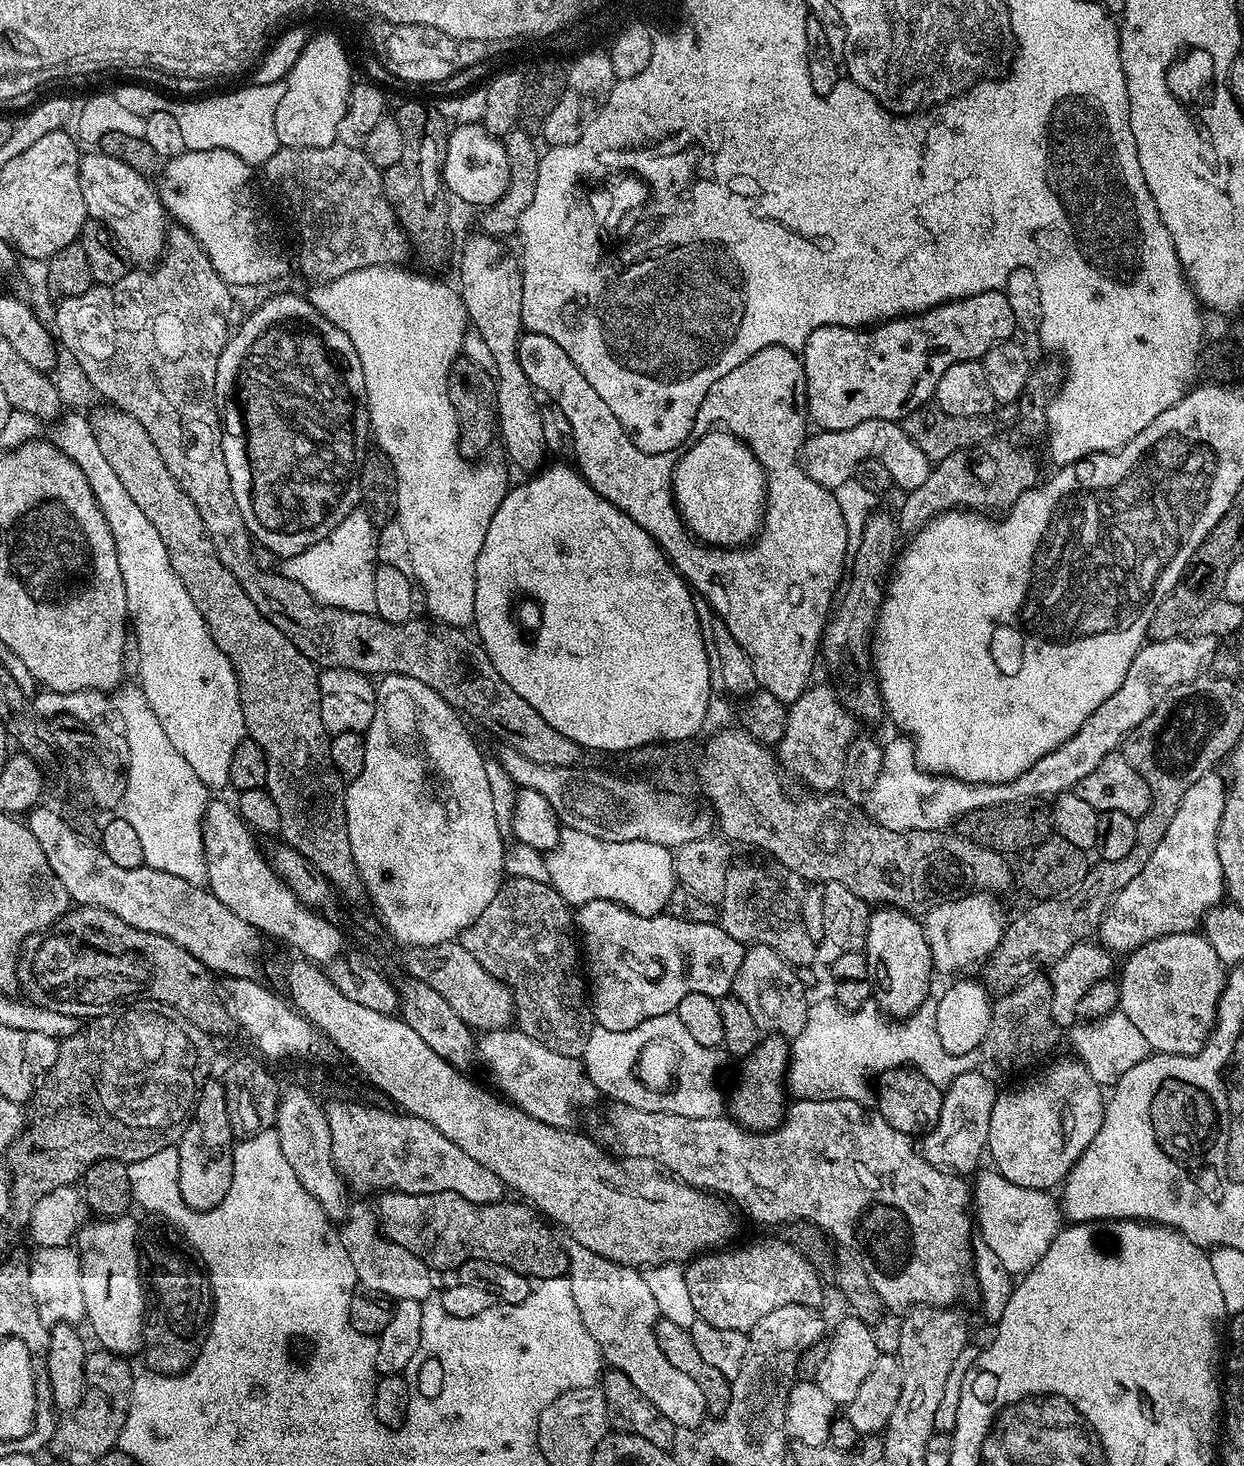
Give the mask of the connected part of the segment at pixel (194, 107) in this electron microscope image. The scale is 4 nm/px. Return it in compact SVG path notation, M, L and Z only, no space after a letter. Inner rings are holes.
M284 80L269 85L249 83L237 92L224 92L221 96L208 96L205 100L184 100L181 104L176 100L167 100L162 93L143 88L140 84L124 84L114 92L118 103L133 114L143 117L159 112L174 114L182 129L182 142L187 151L230 151L253 166L263 166L282 147L274 130L274 114L278 114L278 102L282 102L282 94L286 94Z

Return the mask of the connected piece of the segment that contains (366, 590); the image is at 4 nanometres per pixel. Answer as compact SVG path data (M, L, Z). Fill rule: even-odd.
M356 507L356 516L346 514L342 522L333 524L330 534L322 538L322 542L314 542L302 554L294 554L283 561L282 571L286 578L300 581L303 588L307 588L315 600L326 606L334 606L351 612L361 612L364 608L378 608L378 604L372 601L372 567L370 562L376 559L372 557L372 528L368 528L368 520L360 516L360 507Z

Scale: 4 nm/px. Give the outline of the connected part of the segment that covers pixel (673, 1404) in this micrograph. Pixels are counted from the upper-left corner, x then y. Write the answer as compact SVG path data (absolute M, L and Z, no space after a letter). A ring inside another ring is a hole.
M575 1242L569 1243L566 1251L566 1275L574 1290L574 1306L578 1306L578 1314L590 1338L598 1342L603 1363L609 1369L626 1374L626 1378L630 1378L640 1393L658 1406L658 1410L666 1414L677 1429L699 1429L708 1416L706 1398L702 1398L698 1382L682 1374L682 1370L670 1366L666 1354L658 1346L655 1325L658 1311L641 1273L625 1264L610 1262L602 1258L602 1254L594 1254L594 1250L586 1250L586 1246Z

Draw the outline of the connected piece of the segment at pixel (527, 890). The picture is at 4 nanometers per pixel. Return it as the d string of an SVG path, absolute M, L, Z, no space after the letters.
M532 876L505 879L498 894L494 894L490 906L486 906L486 910L482 910L482 914L478 914L476 921L464 931L462 943L466 950L470 950L470 954L474 954L474 958L478 958L486 971L494 974L494 978L501 980L512 991L512 1001L516 1004L514 1020L521 1031L558 1054L580 1058L583 1057L594 1024L556 1024L558 998L566 998L568 974L578 963L574 916L570 905L552 889L551 884L540 880Z

